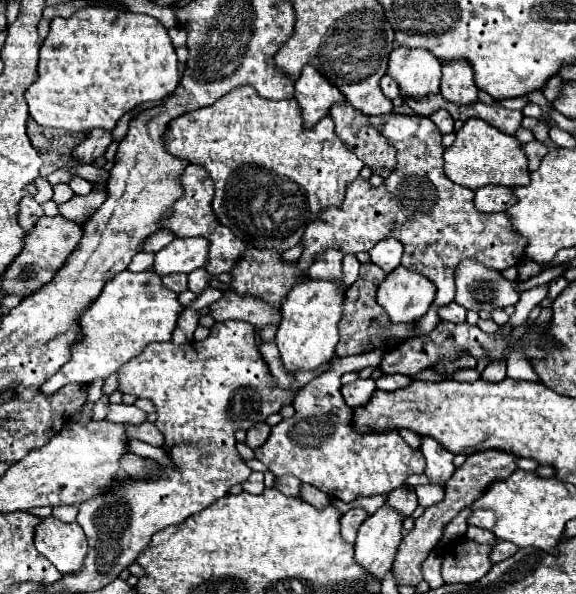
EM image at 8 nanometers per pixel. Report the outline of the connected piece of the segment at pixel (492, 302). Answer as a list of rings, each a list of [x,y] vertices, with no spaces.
[[[463,260],[457,268],[457,294],[455,302],[467,310],[479,312],[491,308],[513,306],[519,300],[519,294],[513,288],[513,282],[505,280],[501,272],[485,268],[481,262]]]

